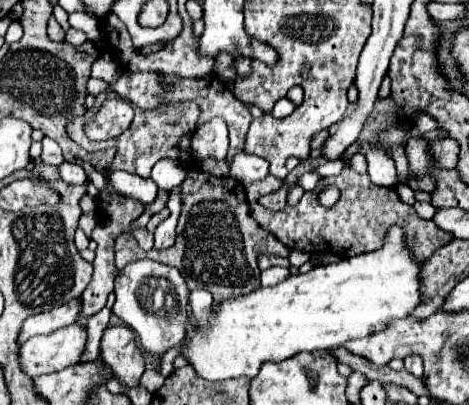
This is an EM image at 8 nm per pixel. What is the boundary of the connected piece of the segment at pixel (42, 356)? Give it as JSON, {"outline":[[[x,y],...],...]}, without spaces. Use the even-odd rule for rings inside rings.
{"outline":[[[70,324],[46,336],[34,336],[18,348],[20,370],[34,378],[78,364],[86,346],[86,328]]]}

